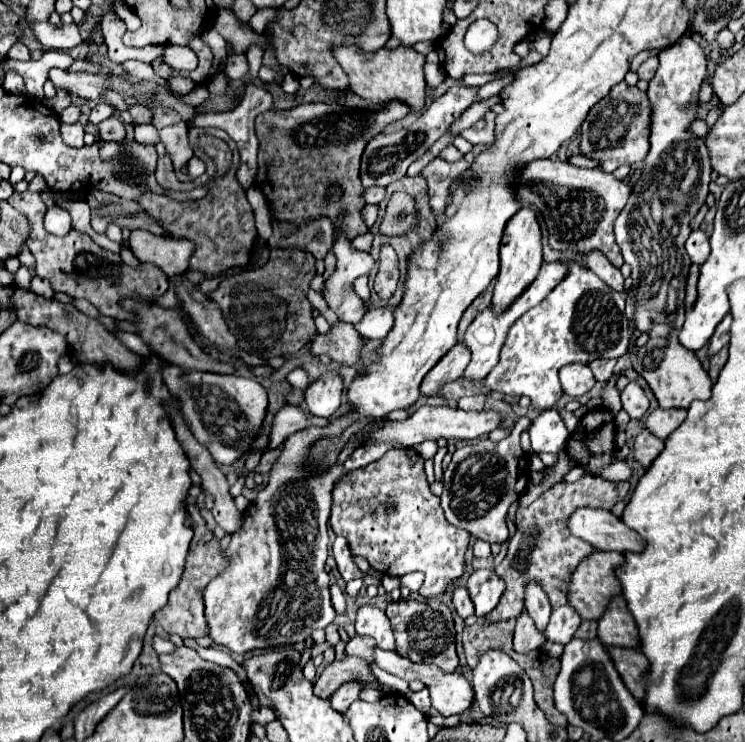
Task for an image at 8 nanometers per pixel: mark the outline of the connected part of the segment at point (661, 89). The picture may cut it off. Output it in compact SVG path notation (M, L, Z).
M684 37L676 45L662 51L658 59L660 59L658 71L654 79L650 79L650 85L646 91L648 101L652 105L650 151L644 159L640 179L632 187L628 205L622 209L622 213L616 219L614 233L616 233L616 243L622 251L624 261L632 267L632 287L626 291L626 317L630 321L628 333L632 333L632 345L628 345L628 355L630 355L632 367L636 369L636 373L640 373L648 381L660 407L688 409L694 399L708 399L710 389L712 389L712 381L708 373L702 369L702 363L698 361L696 353L692 353L690 349L684 349L684 345L680 345L678 341L680 325L684 323L686 279L688 279L688 269L692 265L684 249L684 243L688 235L692 233L690 221L694 219L698 209L706 203L710 173L712 173L710 155L708 155L708 147L704 139L698 139L694 133L690 133L690 125L698 113L700 85L706 75L706 55L692 37Z

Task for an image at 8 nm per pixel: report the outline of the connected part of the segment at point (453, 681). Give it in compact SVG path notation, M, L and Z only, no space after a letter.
M374 647L374 661L380 669L404 679L406 683L418 679L422 681L428 689L430 689L430 699L432 699L432 707L444 715L444 717L450 717L450 715L462 715L470 705L472 705L472 699L474 699L474 689L470 685L470 681L462 675L462 673L444 673L440 671L436 665L426 665L426 663L412 663L408 661L408 657L400 657L396 655L394 651L382 651L380 647Z

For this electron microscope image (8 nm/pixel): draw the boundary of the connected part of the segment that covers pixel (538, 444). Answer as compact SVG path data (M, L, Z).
M556 409L540 413L530 425L530 441L534 453L560 453L570 437Z

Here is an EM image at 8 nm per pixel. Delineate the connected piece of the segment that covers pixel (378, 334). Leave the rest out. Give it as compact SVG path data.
M388 305L388 307L376 307L376 309L366 311L364 319L356 325L356 329L366 339L384 339L394 325L394 321L392 321L394 309L396 307Z

